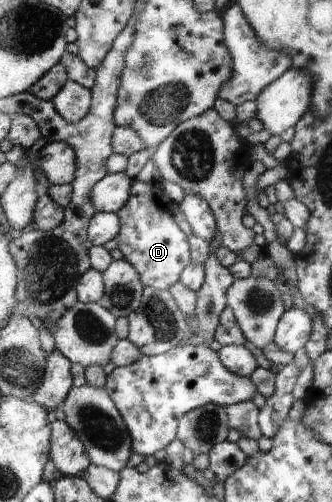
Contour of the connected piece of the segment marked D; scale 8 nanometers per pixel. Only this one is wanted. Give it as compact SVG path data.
M135 180L130 200L116 212L120 229L115 239L124 259L138 269L144 287L168 290L178 283L190 264L195 264L195 256L191 256L191 236L183 234L171 218L171 212L167 210L171 208L171 200L167 200L163 188L155 184L157 182L147 186L147 183Z

